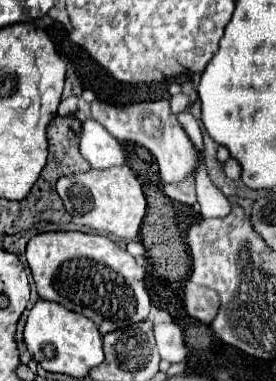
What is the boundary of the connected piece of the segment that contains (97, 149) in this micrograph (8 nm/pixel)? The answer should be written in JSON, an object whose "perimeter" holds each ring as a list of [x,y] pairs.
{"perimeter":[[[86,120],[82,124],[80,154],[90,162],[92,168],[98,170],[120,166],[126,160],[120,142],[94,120]]]}

